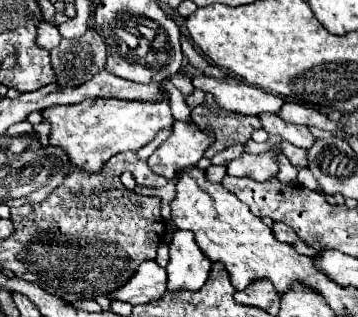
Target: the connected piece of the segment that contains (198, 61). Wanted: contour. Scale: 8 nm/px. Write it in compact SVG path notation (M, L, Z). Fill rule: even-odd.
M182 37L182 51L184 51L184 57L198 69L198 71L202 71L204 75L214 75L214 77L226 77L224 73L222 73L222 69L218 69L216 65L210 65L196 49L194 49L194 45L188 41L188 37Z

